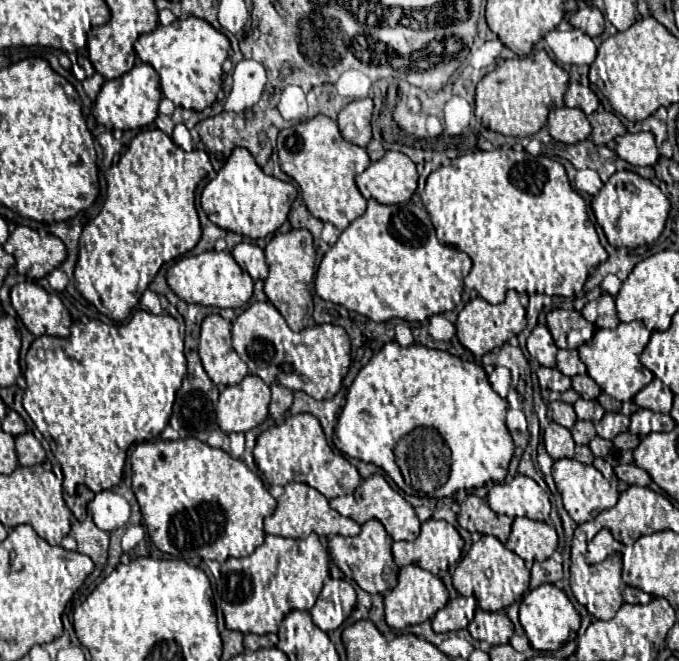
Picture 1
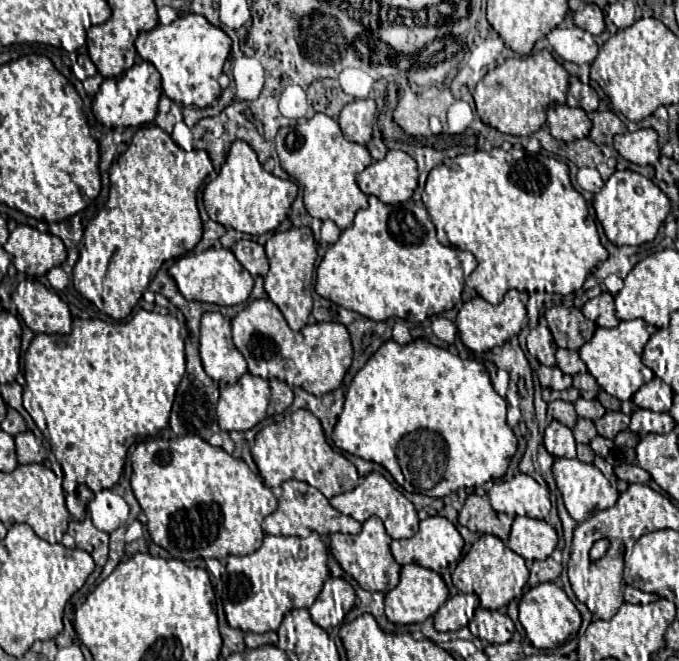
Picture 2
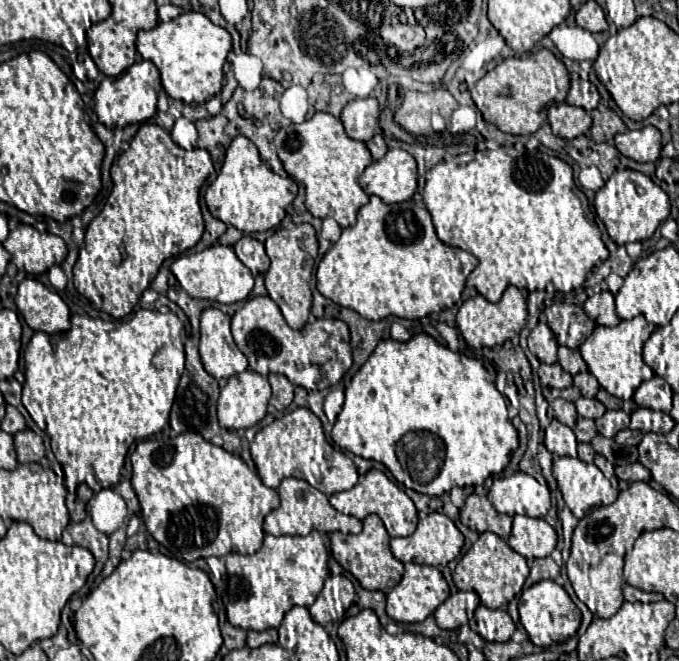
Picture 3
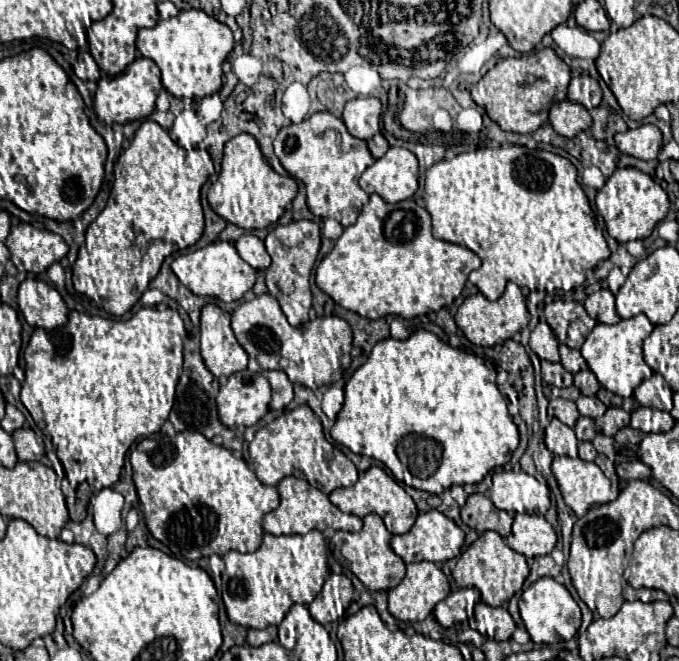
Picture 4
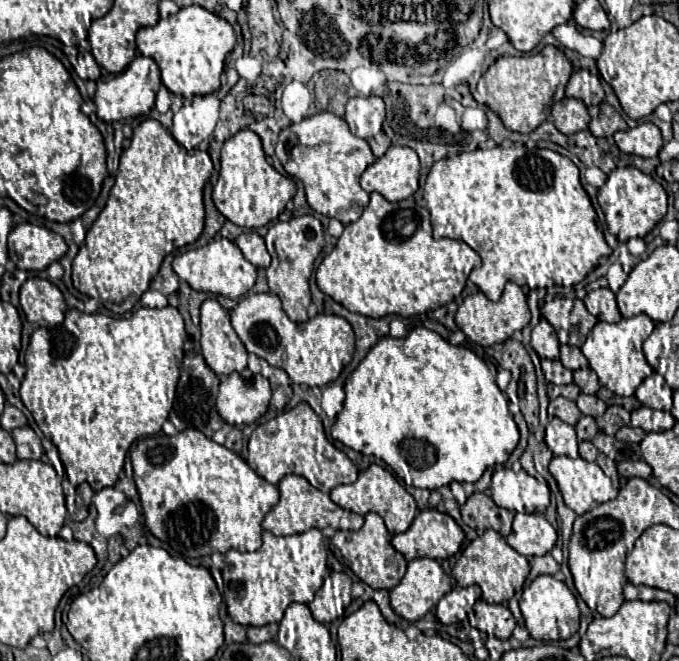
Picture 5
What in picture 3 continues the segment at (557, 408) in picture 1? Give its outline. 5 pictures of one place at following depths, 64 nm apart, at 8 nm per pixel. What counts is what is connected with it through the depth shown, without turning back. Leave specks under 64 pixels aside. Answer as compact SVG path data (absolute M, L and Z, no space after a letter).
M556 398L554 402L549 403L547 414L550 419L560 420L568 428L574 428L576 426L578 412L574 408L574 402L568 402L564 398Z

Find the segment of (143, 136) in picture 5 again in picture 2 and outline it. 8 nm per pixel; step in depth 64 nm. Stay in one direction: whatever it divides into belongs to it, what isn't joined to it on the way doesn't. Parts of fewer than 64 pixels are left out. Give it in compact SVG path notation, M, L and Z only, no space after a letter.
M156 124L142 126L128 150L110 168L110 196L98 216L85 226L79 259L72 281L80 294L114 320L124 320L142 298L144 290L160 270L162 262L190 252L202 238L202 220L196 206L196 192L212 172L212 162L204 150L182 150L168 132Z

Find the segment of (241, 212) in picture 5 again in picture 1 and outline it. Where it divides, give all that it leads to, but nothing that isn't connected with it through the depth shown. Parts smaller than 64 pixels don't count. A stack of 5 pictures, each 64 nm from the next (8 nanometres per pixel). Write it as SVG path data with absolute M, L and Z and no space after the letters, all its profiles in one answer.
M234 148L216 178L202 190L202 210L216 226L256 240L276 232L282 226L296 196L298 190L294 184L264 174L246 148Z

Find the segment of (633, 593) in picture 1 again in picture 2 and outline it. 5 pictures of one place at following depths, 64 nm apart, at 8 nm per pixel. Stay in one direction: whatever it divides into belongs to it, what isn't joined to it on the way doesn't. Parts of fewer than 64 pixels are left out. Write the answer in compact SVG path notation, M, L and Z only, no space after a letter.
M626 586L626 588L624 588L624 602L630 602L630 604L648 604L648 602L652 602L652 600L656 600L656 598L658 598L658 596L646 594L646 592L636 590L636 588L632 588L632 586Z

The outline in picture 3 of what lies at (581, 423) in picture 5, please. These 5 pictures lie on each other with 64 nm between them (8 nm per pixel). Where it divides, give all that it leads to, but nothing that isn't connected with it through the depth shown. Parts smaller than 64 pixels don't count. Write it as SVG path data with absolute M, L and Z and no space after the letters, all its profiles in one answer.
M578 418L576 428L574 428L574 434L576 434L578 442L590 442L598 432L596 432L596 426L594 426L592 420L588 420L588 418Z

